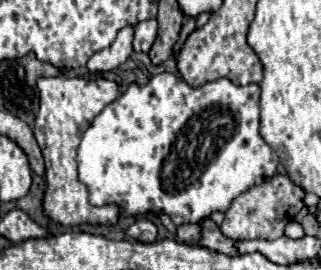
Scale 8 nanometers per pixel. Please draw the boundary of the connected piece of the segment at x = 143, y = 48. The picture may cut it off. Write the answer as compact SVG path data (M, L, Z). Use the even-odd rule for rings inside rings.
M144 20L134 28L134 50L136 52L148 52L156 40L158 24L156 20Z

